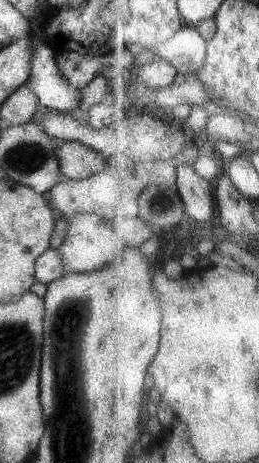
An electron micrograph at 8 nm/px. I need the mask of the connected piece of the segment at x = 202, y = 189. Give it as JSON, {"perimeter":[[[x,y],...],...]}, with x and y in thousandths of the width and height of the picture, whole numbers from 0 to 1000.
{"perimeter":[[[730,352],[703,354],[683,365],[683,410],[714,441],[714,458],[753,477],[788,479],[792,475],[799,479],[826,467],[830,419],[819,413],[830,402],[815,393],[803,393],[803,387],[772,380]]]}

